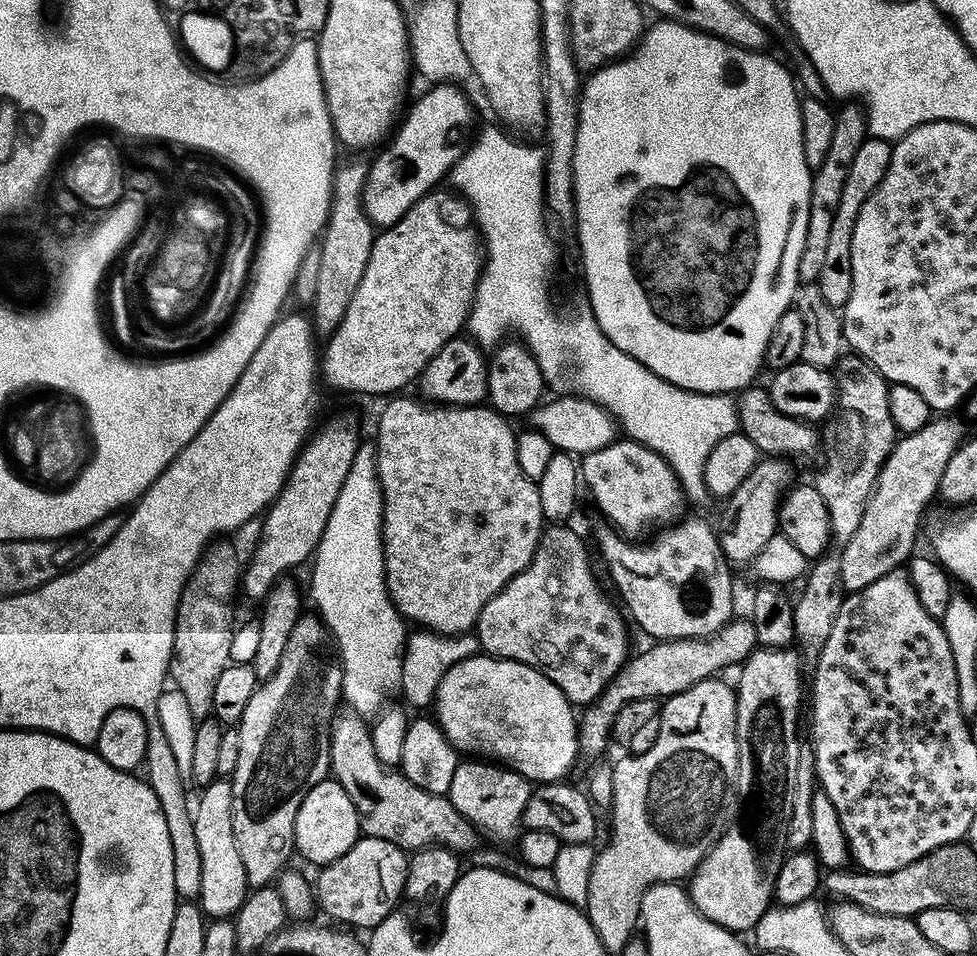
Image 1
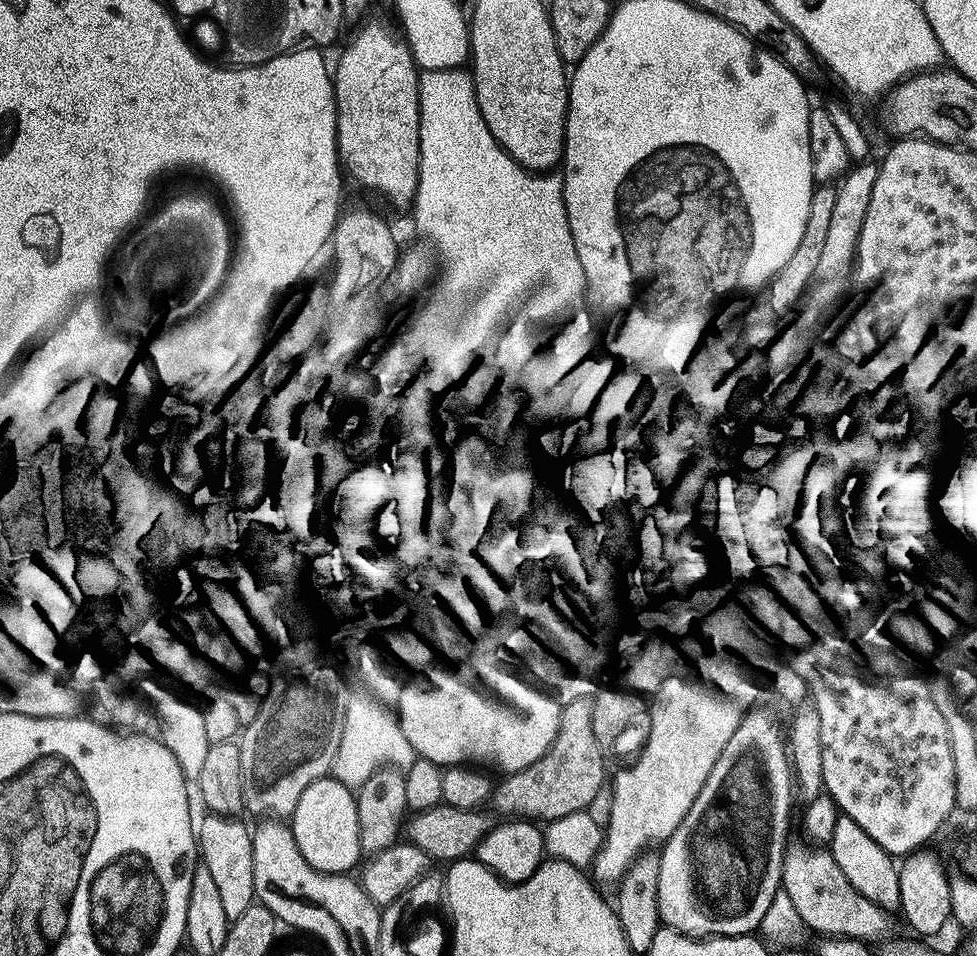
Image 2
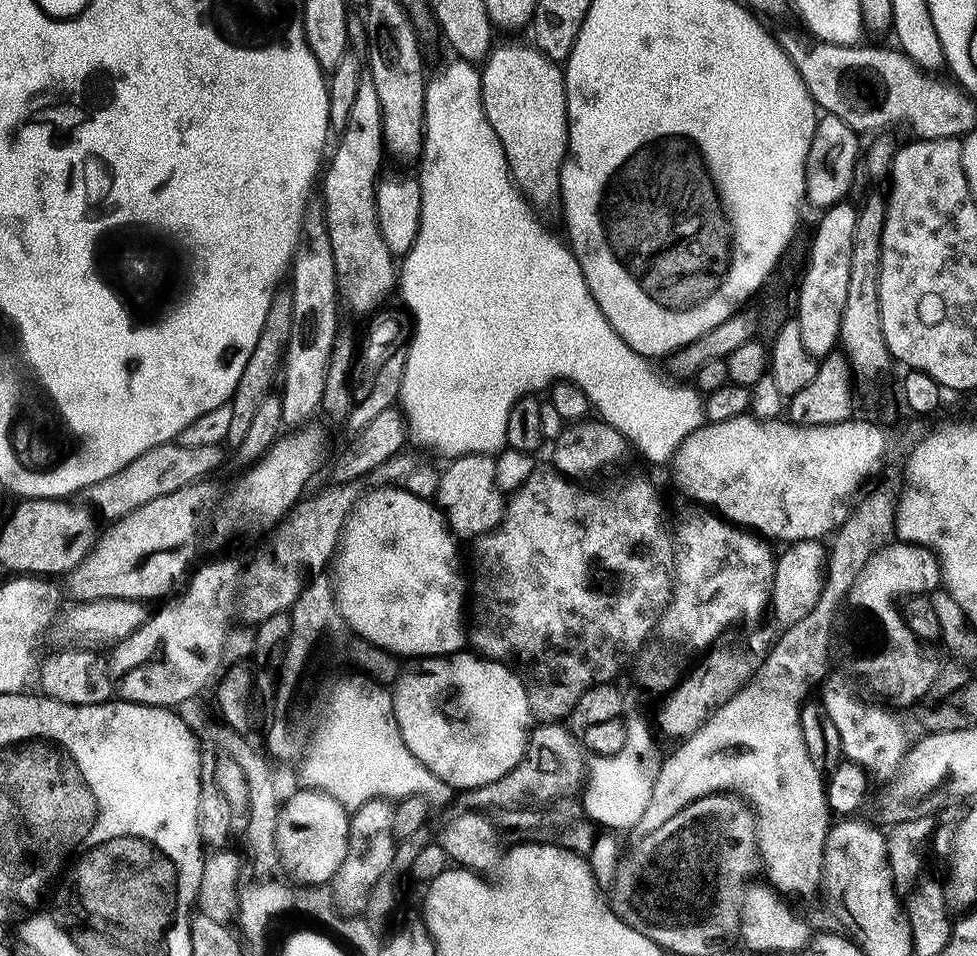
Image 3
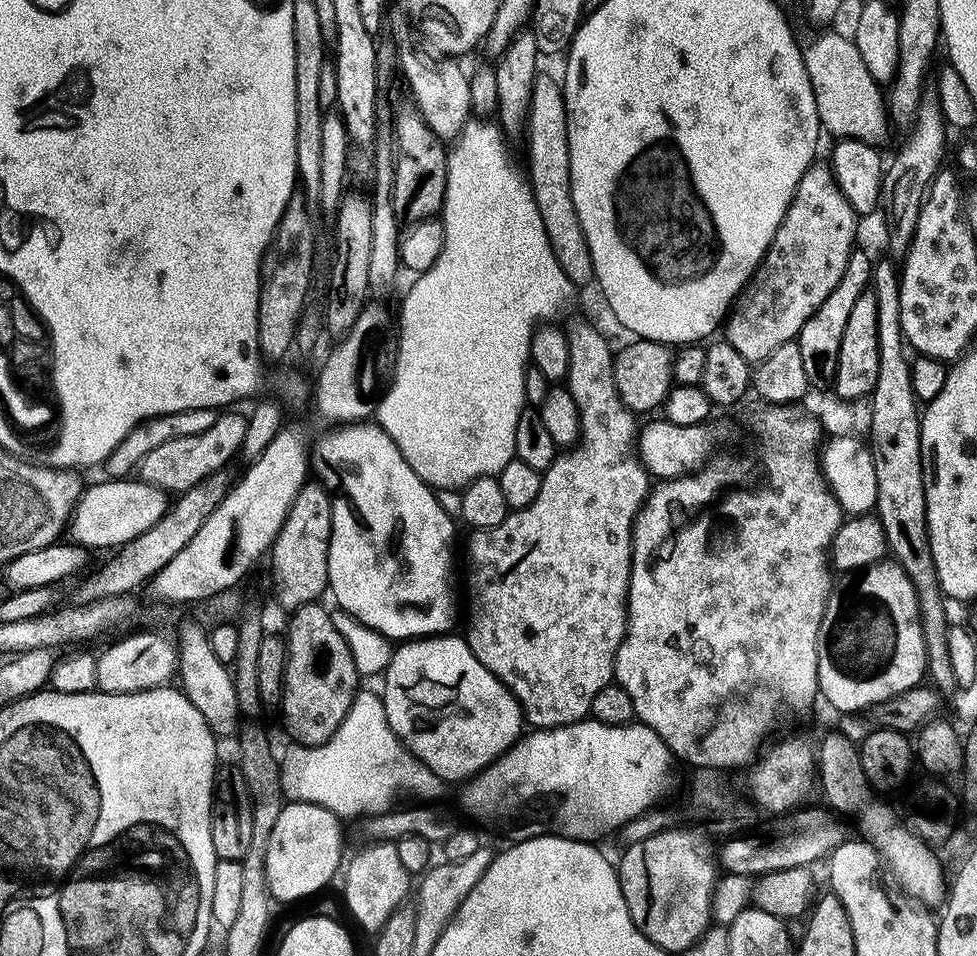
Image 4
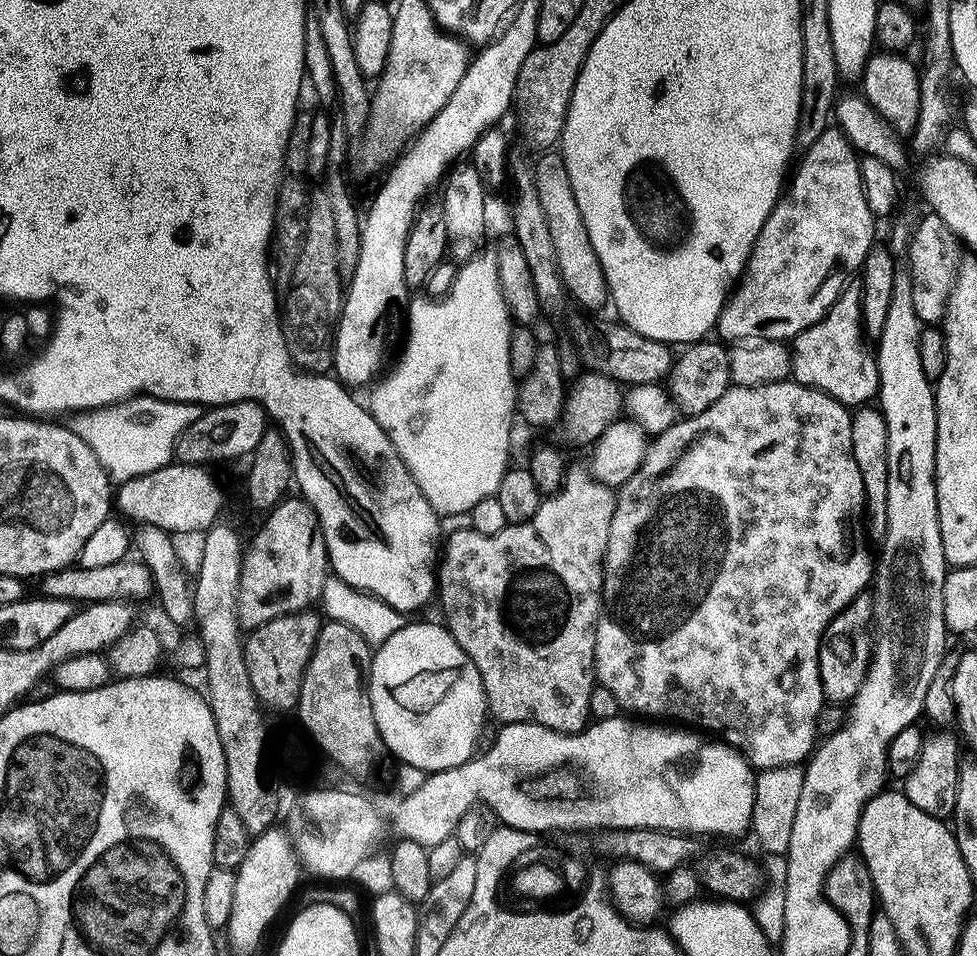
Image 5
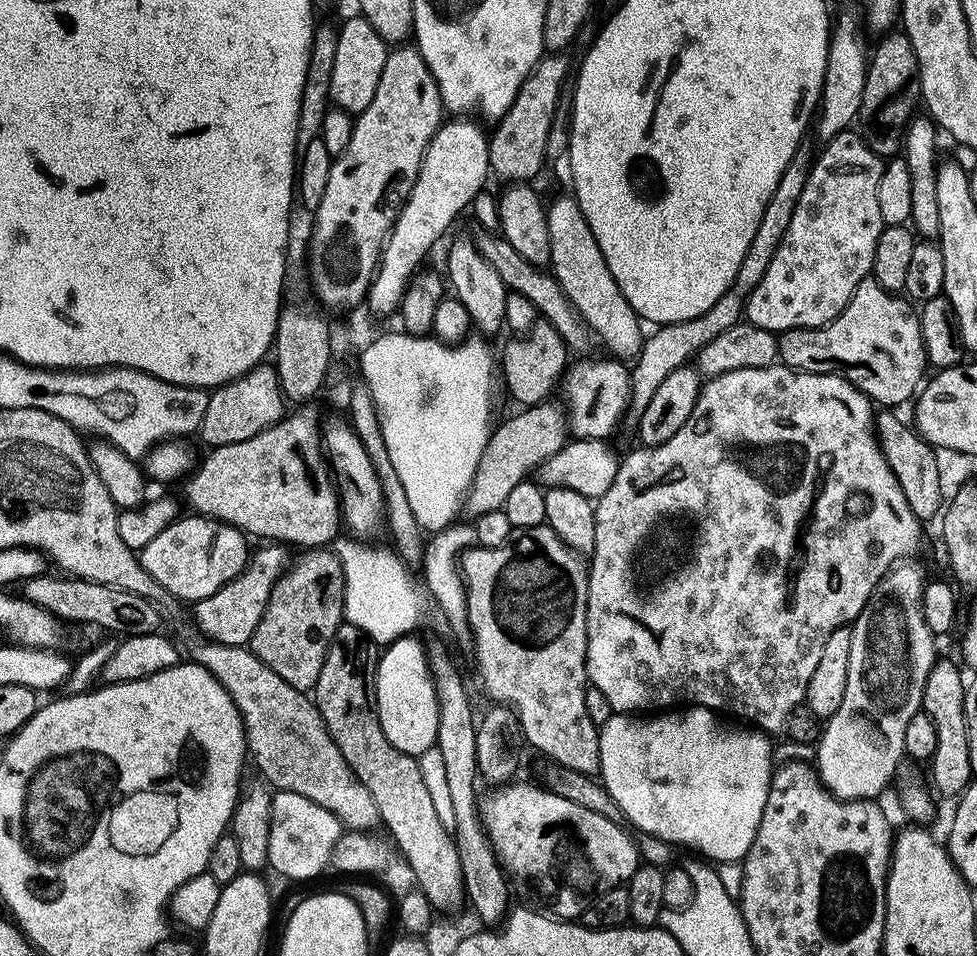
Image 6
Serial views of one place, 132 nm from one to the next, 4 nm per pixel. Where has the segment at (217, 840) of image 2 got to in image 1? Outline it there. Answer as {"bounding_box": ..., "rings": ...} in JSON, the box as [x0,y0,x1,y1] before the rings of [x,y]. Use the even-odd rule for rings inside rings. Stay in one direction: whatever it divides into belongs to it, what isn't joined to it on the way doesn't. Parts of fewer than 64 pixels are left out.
{"bounding_box":[191,778,249,920],"rings":[[[217,778],[202,788],[200,801],[195,802],[191,813],[198,851],[202,860],[202,882],[198,903],[205,917],[227,920],[235,917],[237,910],[249,894],[246,870],[242,867],[242,854],[238,854],[238,842],[234,842],[234,818],[232,817],[232,781]]]}

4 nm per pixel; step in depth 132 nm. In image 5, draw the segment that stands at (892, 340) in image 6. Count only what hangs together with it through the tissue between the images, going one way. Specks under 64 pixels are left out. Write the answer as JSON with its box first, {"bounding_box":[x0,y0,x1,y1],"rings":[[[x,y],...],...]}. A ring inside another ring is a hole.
{"bounding_box":[790,283,880,406],"rings":[[[859,283],[847,284],[834,306],[830,306],[830,310],[818,322],[814,322],[814,326],[799,332],[790,344],[791,379],[809,388],[822,389],[845,406],[867,405],[877,399],[880,390],[876,354],[871,347],[868,349],[864,321],[860,318],[862,296]]]}

